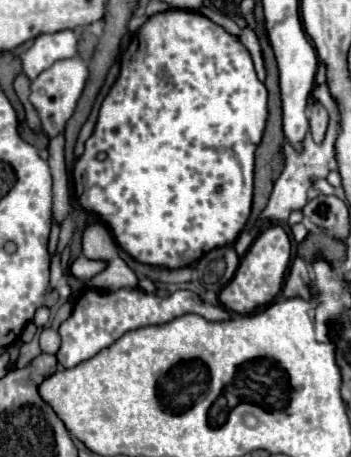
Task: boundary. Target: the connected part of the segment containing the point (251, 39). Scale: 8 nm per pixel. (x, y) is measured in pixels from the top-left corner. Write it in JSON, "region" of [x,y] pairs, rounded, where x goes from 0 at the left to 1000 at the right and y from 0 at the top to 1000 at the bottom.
{"region":[[[698,61],[681,79],[687,96],[709,109],[715,127],[721,127],[721,140],[726,140],[726,158],[732,158],[732,171],[744,179],[755,179],[755,149],[749,149],[749,123],[744,123],[744,101],[738,101],[738,83],[732,74],[715,66],[715,61]]]}

